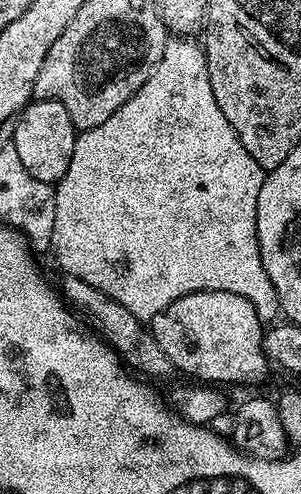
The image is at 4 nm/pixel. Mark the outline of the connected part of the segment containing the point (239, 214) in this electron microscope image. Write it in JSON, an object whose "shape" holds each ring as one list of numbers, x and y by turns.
{"shape":[[192,37,169,38,166,49,162,49,162,61,158,61,146,85,142,85,142,89,138,89,138,93,134,93,134,97,130,97,130,101,126,101,122,109,106,117,102,125,94,125,94,129,77,134,74,141,74,157,70,157,70,169,66,169,66,173,54,187,56,200,51,254,56,254,57,261,65,267,63,270,67,274,81,278,94,289,100,290,106,297,125,306,141,321,150,321,155,315,160,315,174,301,178,301,178,297,186,297,195,291,225,291,238,293,238,297,246,297,246,301,254,305,260,322,265,325,271,324,281,314,280,302,278,293,262,265,256,232,258,189,262,189,265,174,258,161,254,161,254,157,246,153,246,145,242,145,238,133,234,133,226,113,218,109,218,101,210,85,208,62,204,56,203,46]]}

